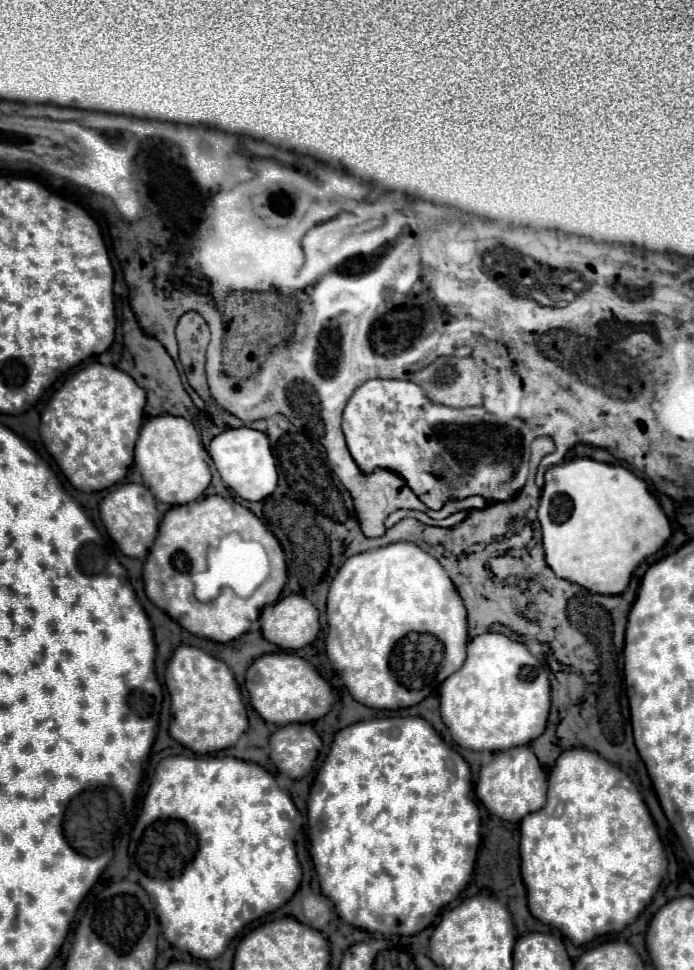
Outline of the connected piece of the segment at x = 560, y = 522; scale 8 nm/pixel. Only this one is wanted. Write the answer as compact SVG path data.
M588 457L564 461L546 471L538 521L542 525L544 553L550 569L558 577L600 595L620 595L628 587L632 571L670 537L670 523L640 477L620 465L598 463Z

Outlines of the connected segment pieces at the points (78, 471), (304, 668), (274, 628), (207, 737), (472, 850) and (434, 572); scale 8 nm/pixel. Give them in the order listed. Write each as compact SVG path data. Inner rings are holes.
M98 361L78 369L49 400L40 421L40 437L72 487L92 493L126 477L144 417L146 391L124 371Z
M270 653L258 657L246 671L246 689L252 707L268 723L312 723L324 717L332 707L332 689L320 673L302 657L292 653Z
M288 595L262 609L262 635L280 649L300 649L310 645L318 631L318 611L302 595Z
M180 645L166 667L166 687L172 699L172 723L170 735L192 749L198 755L214 753L236 745L240 735L248 729L246 707L242 703L242 695L234 673L230 667L214 659L212 655L196 649L192 645Z
M422 717L375 718L370 721L358 721L340 729L334 737L326 763L322 765L308 797L308 837L312 845L310 855L314 861L316 873L320 877L320 889L330 901L334 901L338 915L346 923L370 933L396 931L398 935L414 935L430 926L444 905L452 903L460 895L460 891L468 885L470 875L475 869L477 854L482 843L480 834L482 820L480 809L476 801L472 801L472 795L474 795L474 789L472 789L468 763L456 751L446 747L442 737L432 729L432 725L426 719Z
M390 543L346 559L330 585L326 615L330 629L326 637L326 655L350 695L366 707L386 711L412 707L426 699L436 685L464 665L468 645L466 607L444 567L414 543Z

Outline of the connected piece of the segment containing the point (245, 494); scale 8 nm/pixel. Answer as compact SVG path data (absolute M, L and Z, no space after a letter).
M240 427L240 429L226 429L216 435L208 449L214 465L222 477L222 483L240 495L246 501L262 501L266 499L278 483L278 471L272 457L272 449L268 437L256 429Z

